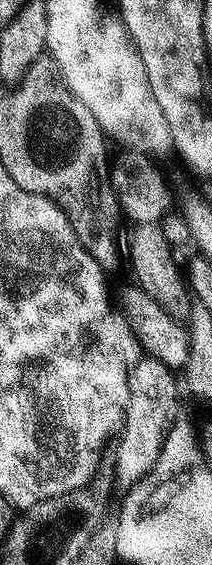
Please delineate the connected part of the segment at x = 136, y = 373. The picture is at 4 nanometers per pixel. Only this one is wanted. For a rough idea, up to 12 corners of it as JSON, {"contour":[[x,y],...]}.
{"contour":[[142,357],[128,370],[115,484],[156,465],[178,415],[175,372]]}

